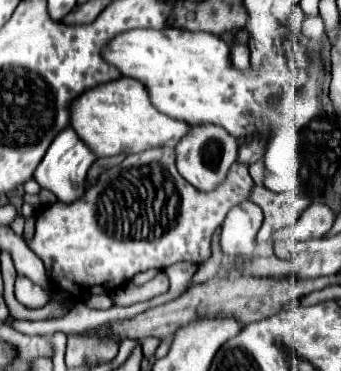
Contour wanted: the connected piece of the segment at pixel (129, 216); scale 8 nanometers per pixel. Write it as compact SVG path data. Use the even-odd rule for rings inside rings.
M152 148L152 150L140 152L140 154L132 154L132 156L128 156L122 164L118 164L118 166L114 166L114 168L102 172L102 176L98 178L98 182L96 182L94 186L90 186L90 188L86 190L86 194L84 194L80 200L76 200L76 202L72 202L72 204L54 202L52 206L48 206L48 208L36 218L36 232L34 232L34 238L32 238L32 242L30 242L30 248L32 248L32 250L36 252L36 256L44 262L50 282L54 282L56 288L60 286L60 290L64 290L66 294L74 296L74 300L84 302L84 300L88 300L92 294L102 294L102 292L104 292L104 294L110 294L110 292L114 292L118 286L122 286L124 282L128 282L134 274L146 272L146 270L150 270L150 268L166 270L168 266L172 266L172 264L176 264L176 262L192 262L192 264L202 264L202 262L206 262L206 260L210 258L210 254L212 254L212 236L214 236L216 228L222 224L222 220L226 218L226 214L228 214L234 206L238 206L238 204L242 204L242 202L248 200L248 194L252 192L252 188L254 188L254 182L252 182L250 174L248 174L248 168L246 168L244 164L235 162L231 166L224 184L220 184L214 192L198 192L192 184L188 184L188 182L178 174L176 164L174 164L174 150L172 150L172 148Z

